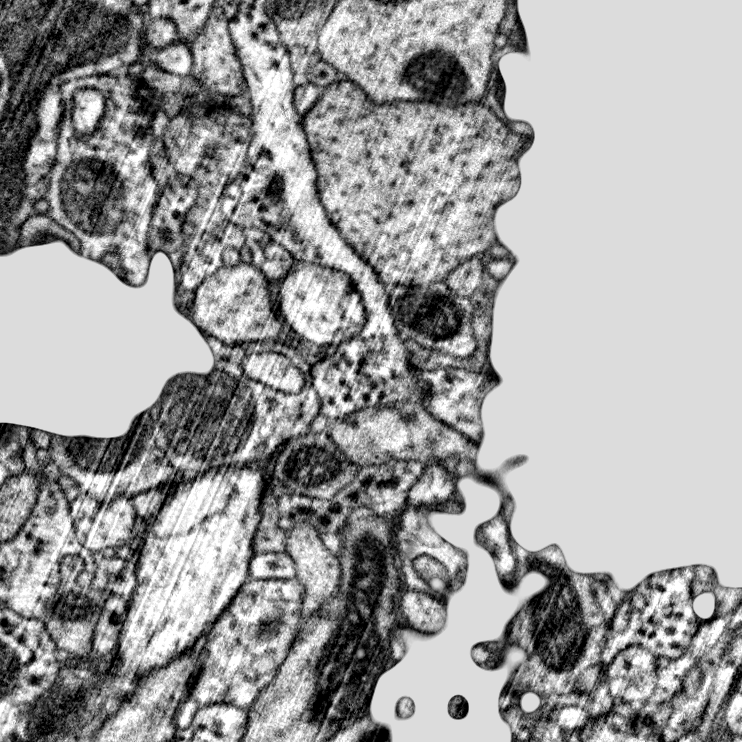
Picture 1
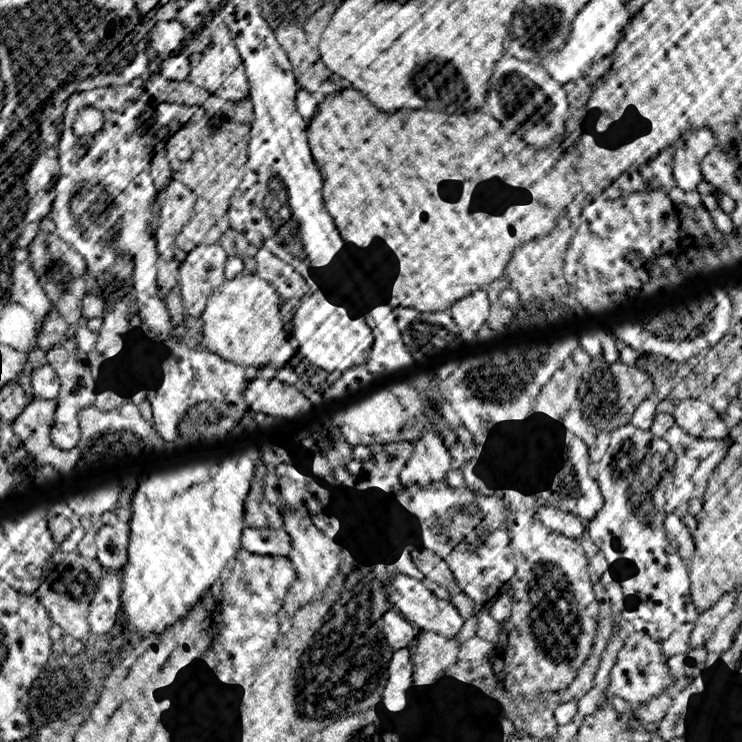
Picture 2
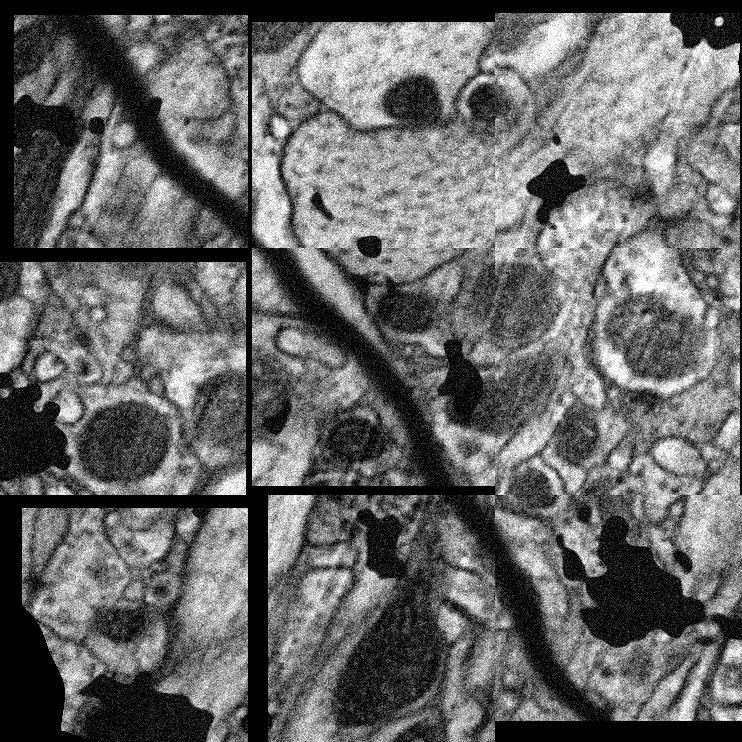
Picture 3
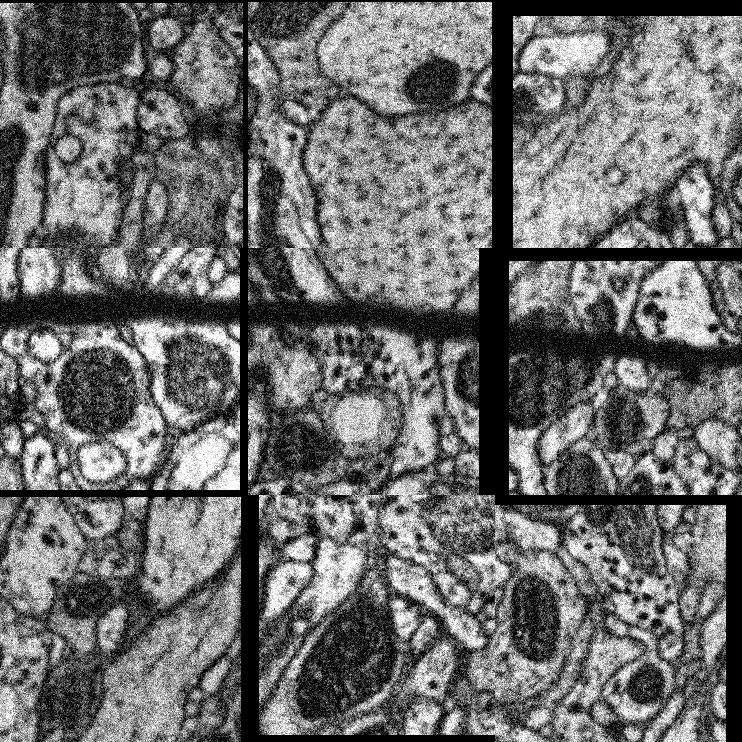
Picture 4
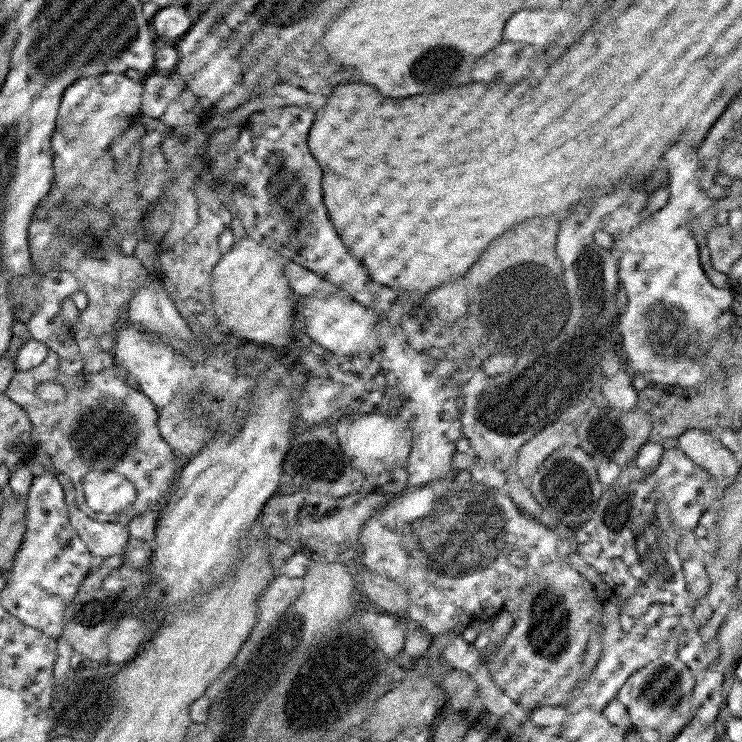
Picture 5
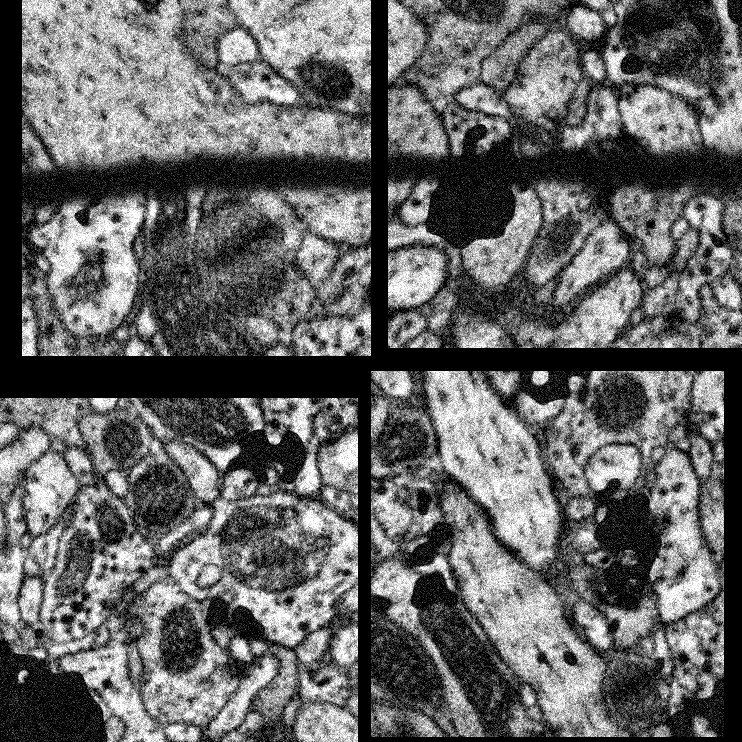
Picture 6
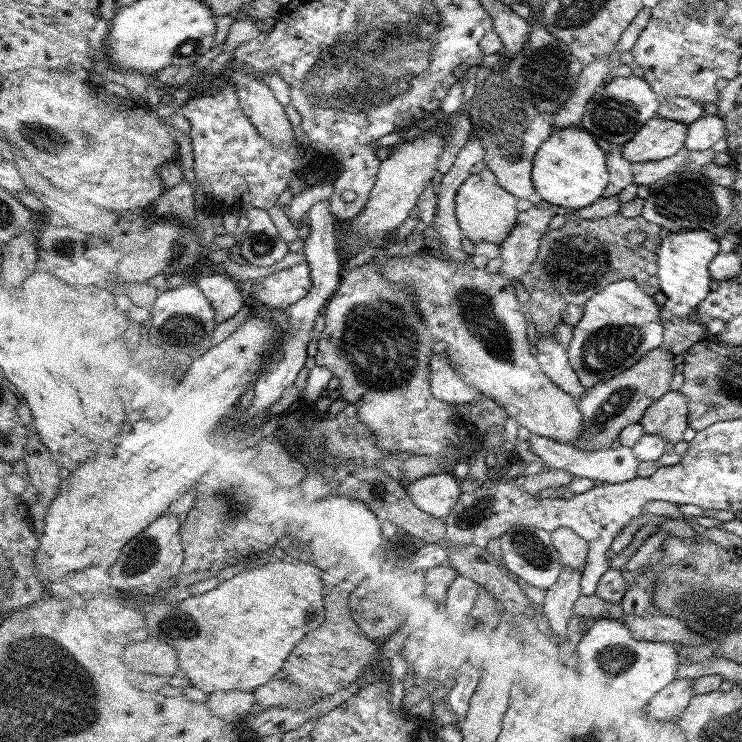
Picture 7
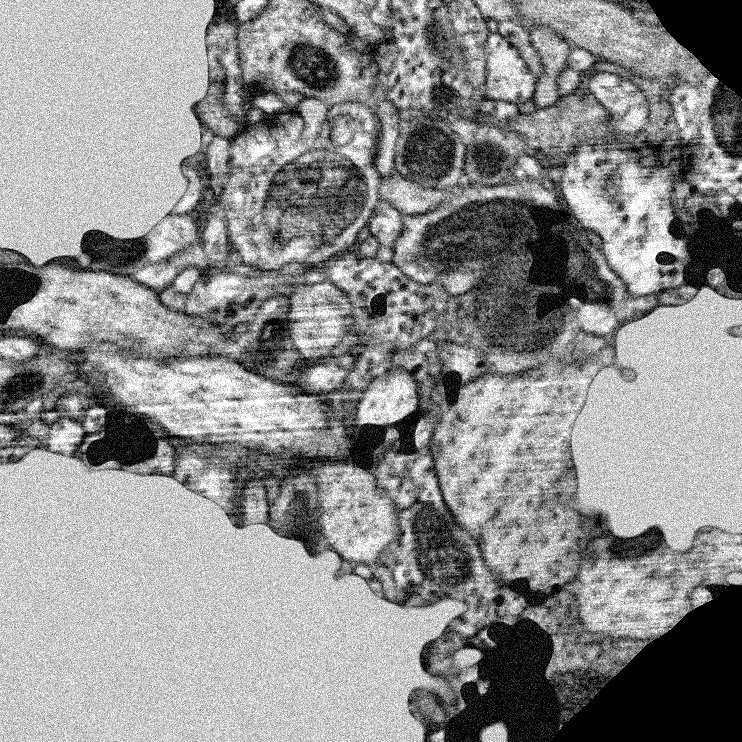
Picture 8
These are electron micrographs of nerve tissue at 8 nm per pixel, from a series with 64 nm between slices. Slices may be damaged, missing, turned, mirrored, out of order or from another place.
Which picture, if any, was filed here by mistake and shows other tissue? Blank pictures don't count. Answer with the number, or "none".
7

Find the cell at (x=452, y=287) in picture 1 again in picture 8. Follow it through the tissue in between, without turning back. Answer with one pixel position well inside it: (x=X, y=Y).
(x=461, y=363)

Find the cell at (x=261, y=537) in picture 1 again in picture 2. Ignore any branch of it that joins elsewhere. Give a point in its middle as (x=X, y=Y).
(x=258, y=513)

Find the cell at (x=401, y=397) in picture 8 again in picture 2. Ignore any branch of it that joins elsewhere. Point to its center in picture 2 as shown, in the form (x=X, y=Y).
(x=328, y=328)

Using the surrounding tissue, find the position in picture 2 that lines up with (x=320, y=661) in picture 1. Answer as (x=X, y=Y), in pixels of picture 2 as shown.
(x=316, y=647)

